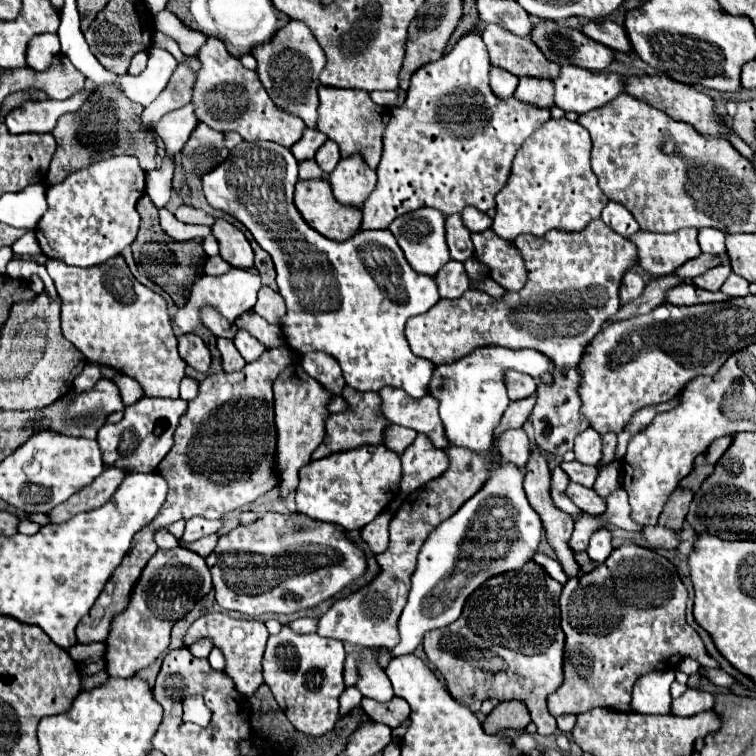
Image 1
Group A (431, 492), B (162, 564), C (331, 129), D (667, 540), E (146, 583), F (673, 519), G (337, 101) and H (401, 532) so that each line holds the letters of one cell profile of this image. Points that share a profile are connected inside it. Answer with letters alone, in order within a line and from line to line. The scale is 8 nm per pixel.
A H
B E
C G
D
F

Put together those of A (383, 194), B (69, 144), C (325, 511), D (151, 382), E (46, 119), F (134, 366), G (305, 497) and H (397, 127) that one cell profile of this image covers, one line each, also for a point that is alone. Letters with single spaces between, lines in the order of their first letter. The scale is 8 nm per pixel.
A H
B
C G
D F
E

